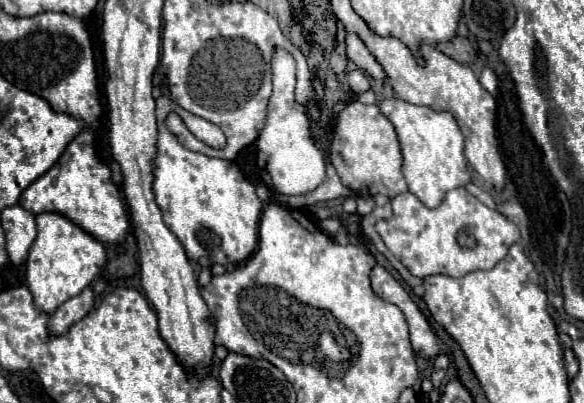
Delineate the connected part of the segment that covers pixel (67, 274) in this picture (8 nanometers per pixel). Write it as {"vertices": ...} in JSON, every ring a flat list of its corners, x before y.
{"vertices":[[43,212,35,216,37,220,37,238,31,244,27,256,27,286,35,298,35,304,45,312,55,312,57,306,77,296,93,278,101,272,107,262,107,252,103,242,85,232,73,220,57,214]]}

